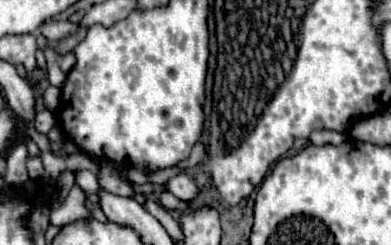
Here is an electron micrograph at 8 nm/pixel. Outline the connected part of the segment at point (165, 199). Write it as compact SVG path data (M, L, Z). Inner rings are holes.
M161 191L159 193L159 203L167 209L167 211L175 211L175 209L189 209L189 203L183 203L179 201L173 193L169 191Z

